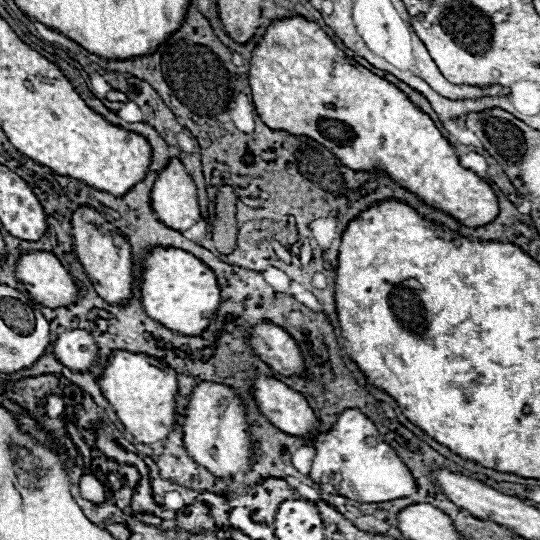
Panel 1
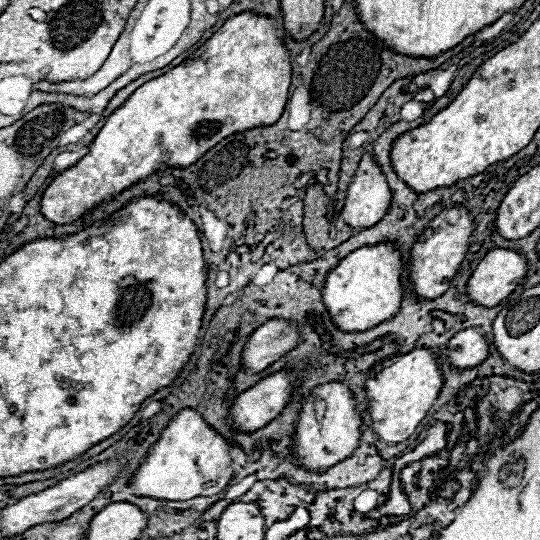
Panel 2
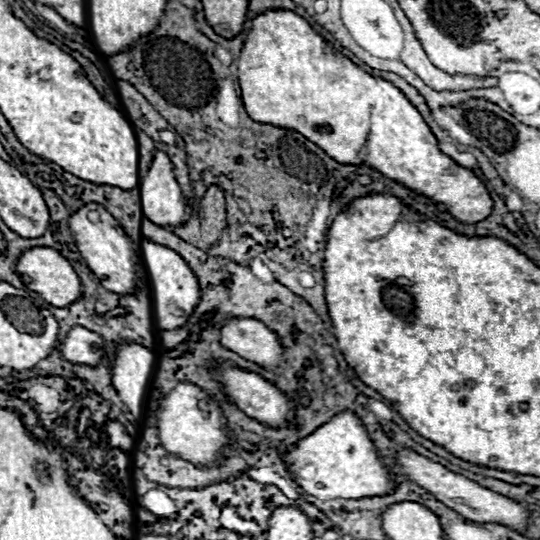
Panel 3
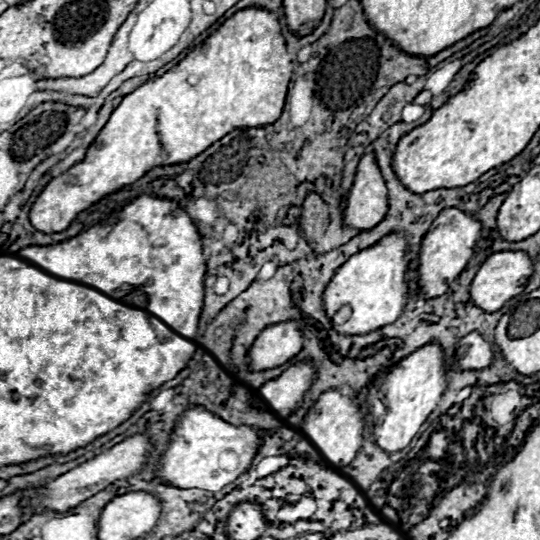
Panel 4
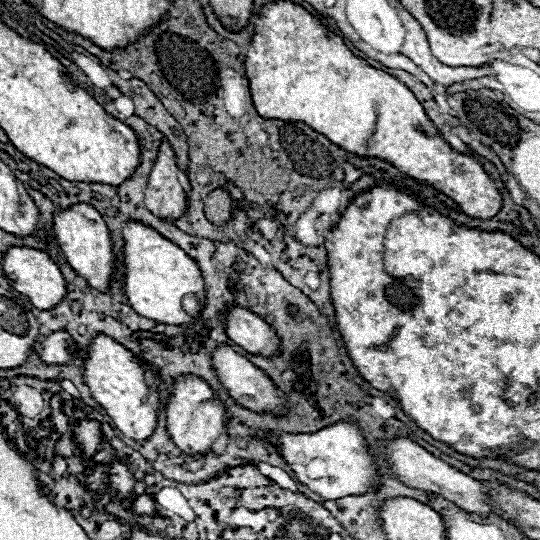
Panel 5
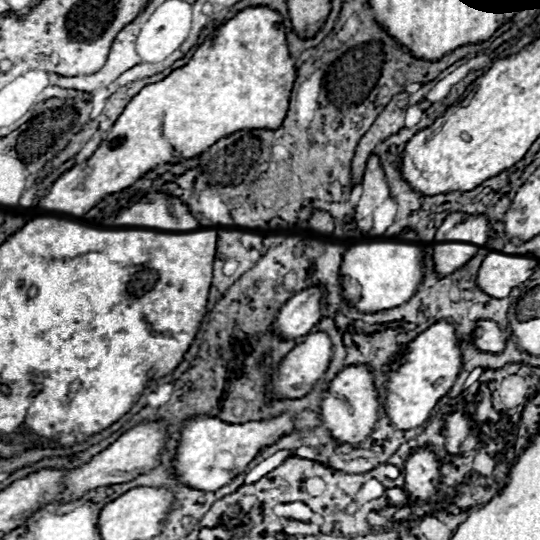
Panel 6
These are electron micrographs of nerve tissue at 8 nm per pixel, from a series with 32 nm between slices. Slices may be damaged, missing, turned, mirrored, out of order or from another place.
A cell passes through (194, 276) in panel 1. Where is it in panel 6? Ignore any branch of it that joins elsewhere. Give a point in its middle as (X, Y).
(388, 259)

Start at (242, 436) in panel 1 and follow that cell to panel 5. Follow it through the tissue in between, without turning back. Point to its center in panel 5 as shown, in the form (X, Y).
(194, 418)

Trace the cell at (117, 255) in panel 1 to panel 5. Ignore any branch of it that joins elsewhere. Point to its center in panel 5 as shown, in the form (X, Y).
(80, 231)

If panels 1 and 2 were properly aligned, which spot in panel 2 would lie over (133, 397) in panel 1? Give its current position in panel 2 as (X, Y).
(406, 397)

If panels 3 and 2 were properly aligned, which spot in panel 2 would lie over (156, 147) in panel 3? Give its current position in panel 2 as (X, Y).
(373, 146)

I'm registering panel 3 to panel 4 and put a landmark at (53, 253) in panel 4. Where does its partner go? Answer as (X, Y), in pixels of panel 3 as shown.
(470, 243)

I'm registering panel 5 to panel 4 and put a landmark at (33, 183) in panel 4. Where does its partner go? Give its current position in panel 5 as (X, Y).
(498, 171)

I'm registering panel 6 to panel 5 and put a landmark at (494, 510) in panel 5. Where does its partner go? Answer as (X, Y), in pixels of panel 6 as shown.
(46, 502)

